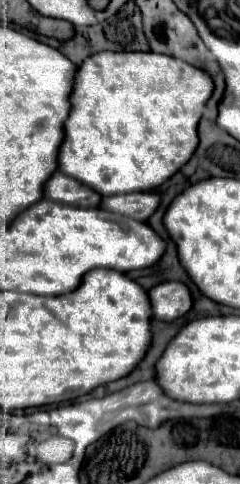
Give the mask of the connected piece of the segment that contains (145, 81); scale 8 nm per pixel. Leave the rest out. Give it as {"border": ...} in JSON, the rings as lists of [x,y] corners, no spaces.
{"border":[[[99,52],[99,54],[89,56],[75,74],[75,86],[73,86],[73,94],[71,94],[71,114],[65,122],[65,140],[63,140],[61,150],[59,150],[59,172],[67,174],[67,176],[73,176],[75,180],[91,186],[93,190],[97,190],[103,196],[147,192],[147,190],[153,190],[153,188],[161,186],[175,172],[179,172],[191,160],[191,156],[195,154],[195,150],[199,146],[197,124],[203,116],[207,100],[213,94],[213,88],[215,88],[213,78],[205,70],[199,70],[199,68],[179,60],[179,58],[173,58],[173,56],[165,56],[165,54],[157,54],[157,52]]]}

